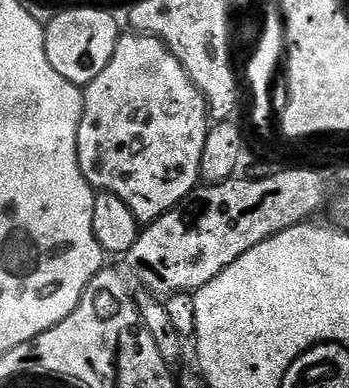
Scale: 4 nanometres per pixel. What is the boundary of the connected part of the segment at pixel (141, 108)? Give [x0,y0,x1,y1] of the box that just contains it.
[78,33,212,224]

